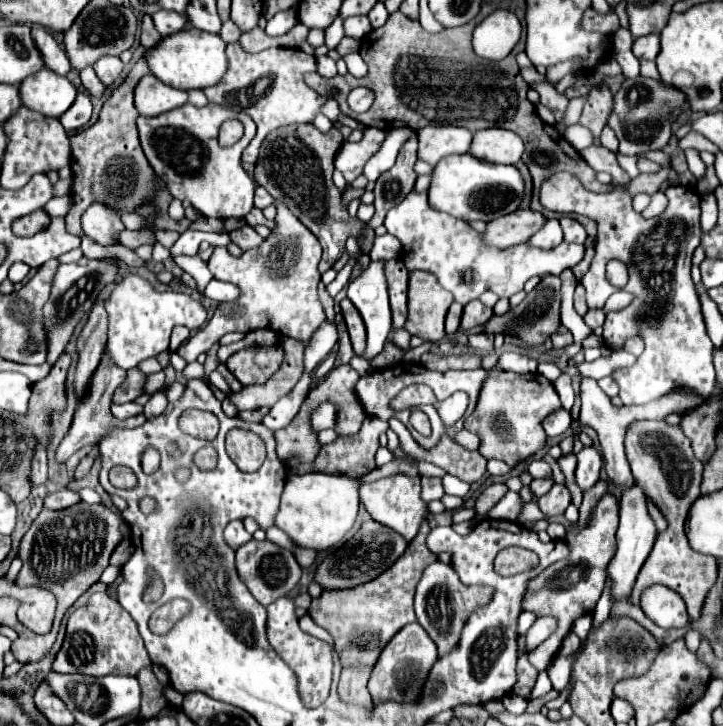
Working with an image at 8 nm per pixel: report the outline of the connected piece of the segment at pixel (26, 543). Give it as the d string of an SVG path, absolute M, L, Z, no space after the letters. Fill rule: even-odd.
M75 503L73 507L61 509L61 511L43 509L39 513L39 517L33 521L33 525L27 529L27 533L21 539L21 547L19 547L23 567L21 567L15 583L19 587L37 585L37 587L49 589L57 597L57 611L55 611L53 627L47 635L37 635L21 623L7 623L19 635L11 647L11 651L19 663L39 661L51 649L65 611L95 581L99 581L103 569L109 565L113 547L117 547L117 543L121 541L121 533L119 533L121 523L123 523L123 519L121 519L119 511L107 509L105 505Z

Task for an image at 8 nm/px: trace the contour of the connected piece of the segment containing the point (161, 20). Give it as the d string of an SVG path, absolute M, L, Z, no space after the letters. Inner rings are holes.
M157 11L157 13L153 15L153 21L155 21L157 31L159 31L163 37L181 31L181 29L185 27L185 23L187 23L187 19L185 19L181 13L175 13L175 11Z

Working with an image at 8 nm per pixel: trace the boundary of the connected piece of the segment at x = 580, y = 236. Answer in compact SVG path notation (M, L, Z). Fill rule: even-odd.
M561 217L561 227L565 233L565 242L584 243L587 239L587 231L583 229L583 225L571 217Z

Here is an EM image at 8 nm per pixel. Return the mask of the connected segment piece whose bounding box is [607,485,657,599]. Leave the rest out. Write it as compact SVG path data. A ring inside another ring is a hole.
M631 485L629 489L623 491L619 517L621 519L619 519L619 529L617 529L617 553L607 569L609 577L613 579L615 599L625 597L631 591L635 577L637 577L641 565L645 563L645 559L649 557L653 543L655 543L655 537L657 537L657 529L653 525L653 519L649 519L649 513L647 513L647 495L639 485Z

